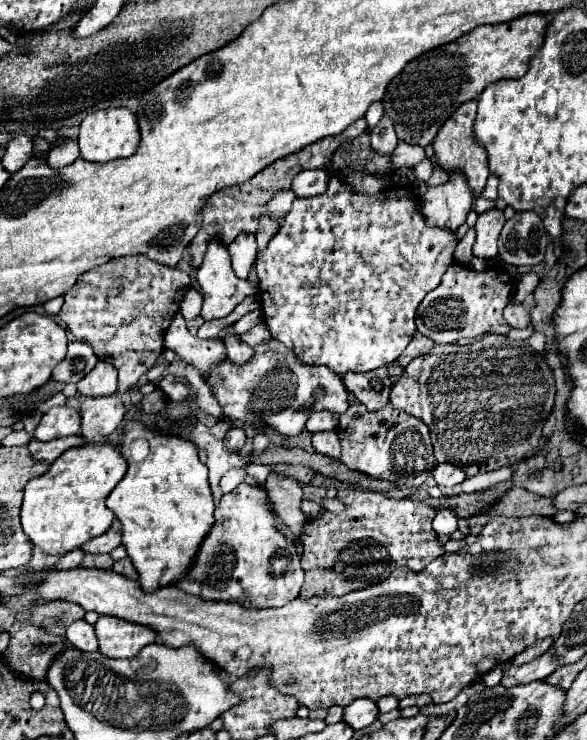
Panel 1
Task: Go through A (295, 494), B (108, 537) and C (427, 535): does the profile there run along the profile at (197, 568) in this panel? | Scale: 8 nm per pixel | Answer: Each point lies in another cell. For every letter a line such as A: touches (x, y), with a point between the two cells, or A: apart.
A: touches (269, 500)
B: apart
C: touches (303, 574)

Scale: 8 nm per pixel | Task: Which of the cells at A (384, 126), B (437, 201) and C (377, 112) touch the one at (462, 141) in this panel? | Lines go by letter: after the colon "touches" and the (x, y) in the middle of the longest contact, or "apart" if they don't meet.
A: apart
B: touches (467, 179)
C: apart

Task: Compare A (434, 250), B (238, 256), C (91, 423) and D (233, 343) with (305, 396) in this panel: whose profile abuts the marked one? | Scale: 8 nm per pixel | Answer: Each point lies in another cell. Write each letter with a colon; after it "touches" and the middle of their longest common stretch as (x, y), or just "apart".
A: touches (302, 360)
B: apart
C: apart
D: touches (243, 362)

